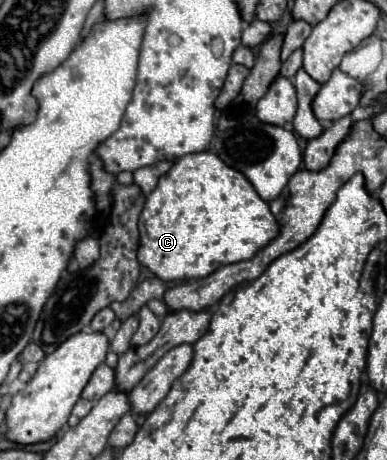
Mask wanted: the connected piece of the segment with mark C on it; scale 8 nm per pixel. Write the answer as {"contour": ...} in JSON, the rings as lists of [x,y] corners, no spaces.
{"contour":[[[195,152],[179,158],[173,168],[159,178],[157,188],[147,196],[145,208],[139,216],[139,234],[139,262],[163,282],[173,282],[205,278],[219,266],[253,258],[279,234],[279,222],[243,172],[227,166],[213,152]]]}

